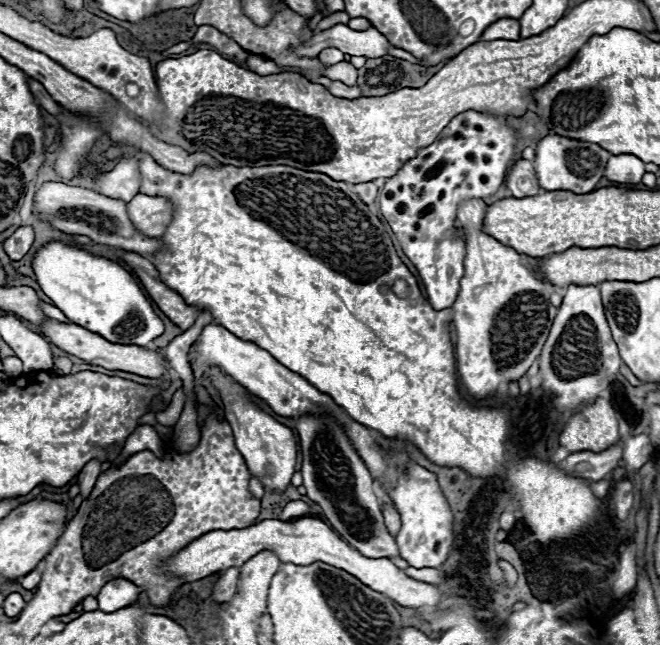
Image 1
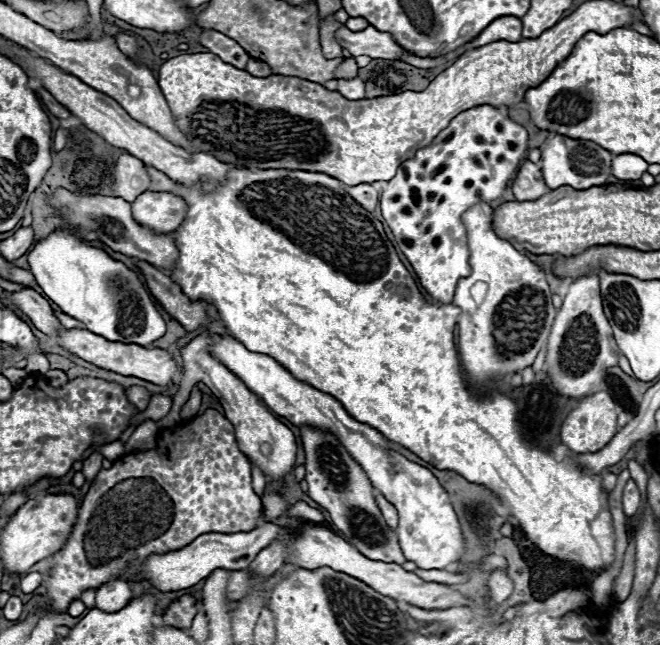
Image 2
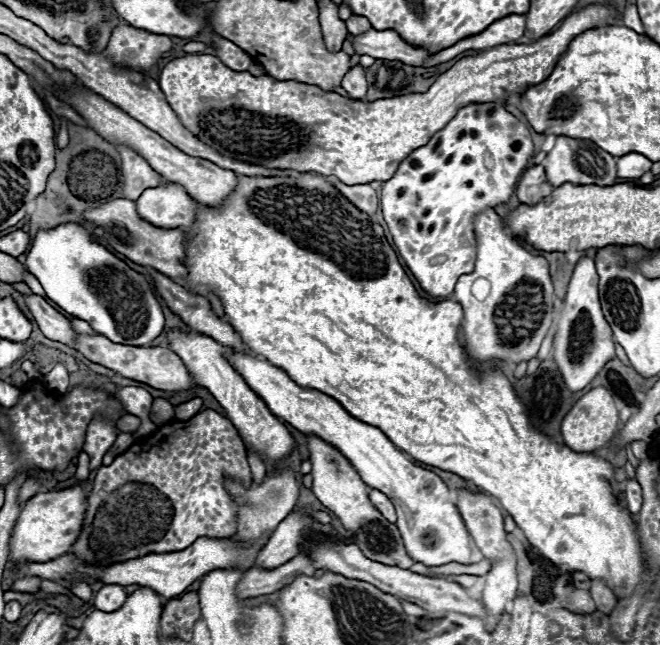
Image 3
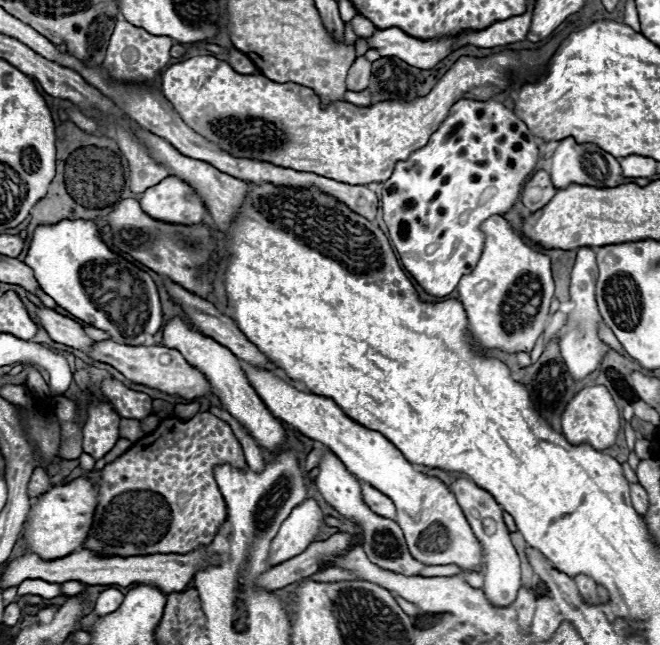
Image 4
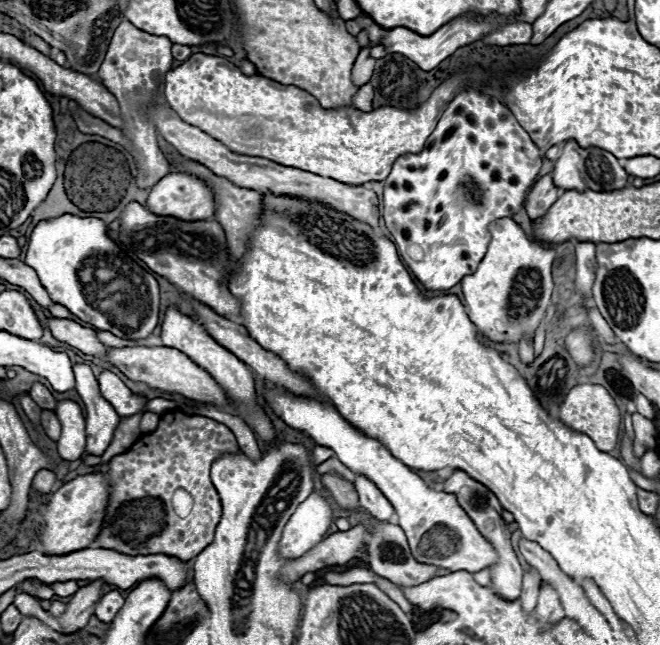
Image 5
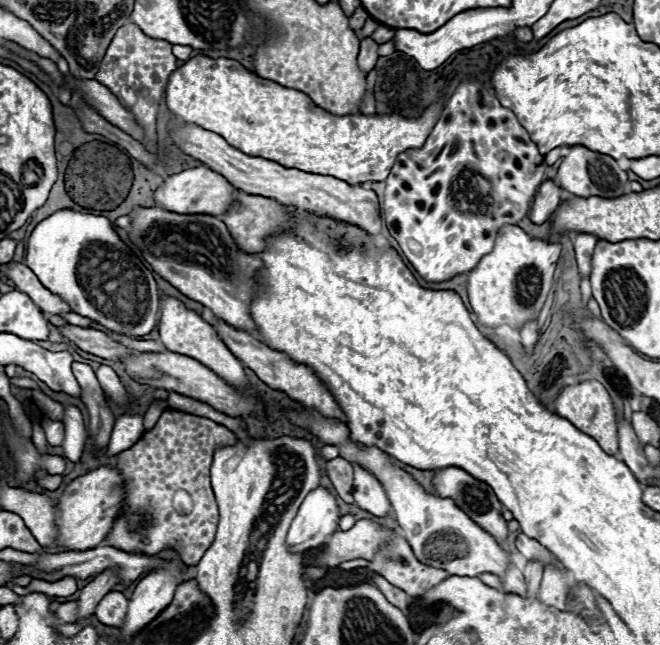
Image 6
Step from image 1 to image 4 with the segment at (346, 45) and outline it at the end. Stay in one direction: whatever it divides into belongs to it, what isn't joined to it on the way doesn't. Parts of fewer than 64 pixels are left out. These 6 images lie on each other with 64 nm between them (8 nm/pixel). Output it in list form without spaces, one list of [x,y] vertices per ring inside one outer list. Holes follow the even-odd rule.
[[[386,28],[376,30],[364,40],[368,42],[368,48],[378,50],[380,56],[400,58],[410,66],[420,66],[422,70],[428,70],[450,54],[456,38],[458,36],[446,40],[418,40],[404,34],[400,28]]]

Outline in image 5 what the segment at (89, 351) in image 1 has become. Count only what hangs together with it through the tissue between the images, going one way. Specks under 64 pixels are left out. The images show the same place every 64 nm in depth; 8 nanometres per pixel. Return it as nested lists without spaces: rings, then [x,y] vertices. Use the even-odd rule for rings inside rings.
[[[124,346],[124,348],[108,348],[102,356],[102,360],[114,364],[116,368],[120,368],[122,374],[126,374],[130,380],[134,382],[144,382],[150,388],[158,388],[164,392],[176,392],[182,394],[188,400],[198,400],[198,402],[210,402],[214,406],[228,406],[226,394],[220,390],[220,386],[216,386],[214,378],[202,370],[200,366],[196,366],[186,354],[182,354],[180,350],[174,348],[166,348],[166,346]]]

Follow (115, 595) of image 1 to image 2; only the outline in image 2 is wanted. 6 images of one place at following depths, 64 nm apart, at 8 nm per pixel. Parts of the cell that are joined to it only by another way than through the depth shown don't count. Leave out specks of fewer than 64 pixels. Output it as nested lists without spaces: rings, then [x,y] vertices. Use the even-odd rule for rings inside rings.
[[[110,580],[96,590],[96,608],[104,612],[116,612],[134,598],[126,580]]]

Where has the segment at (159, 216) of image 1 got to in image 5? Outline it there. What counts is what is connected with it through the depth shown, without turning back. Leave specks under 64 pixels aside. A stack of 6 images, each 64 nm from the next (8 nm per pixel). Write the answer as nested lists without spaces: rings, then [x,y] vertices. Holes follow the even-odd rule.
[[[168,174],[152,186],[146,208],[152,214],[172,216],[186,222],[214,216],[214,196],[208,186],[190,174]]]

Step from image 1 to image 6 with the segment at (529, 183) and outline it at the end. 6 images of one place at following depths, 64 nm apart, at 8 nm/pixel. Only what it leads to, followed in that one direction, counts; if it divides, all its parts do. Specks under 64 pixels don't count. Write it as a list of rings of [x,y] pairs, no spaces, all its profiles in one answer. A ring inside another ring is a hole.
[[[544,180],[534,196],[532,208],[530,208],[530,220],[536,224],[542,224],[550,218],[550,214],[556,210],[556,206],[560,204],[560,194],[562,188],[558,188],[554,184],[554,180]]]

